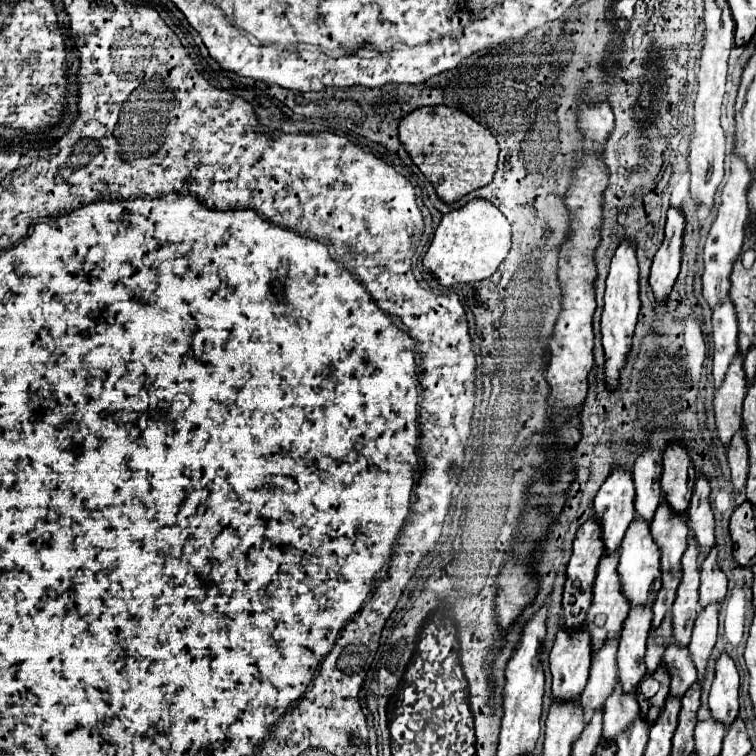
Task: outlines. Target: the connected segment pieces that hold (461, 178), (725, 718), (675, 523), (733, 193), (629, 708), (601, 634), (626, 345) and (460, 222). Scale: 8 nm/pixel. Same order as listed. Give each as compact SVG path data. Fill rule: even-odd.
M441 105L441 107L421 107L421 109L409 113L401 121L399 139L401 139L403 147L405 147L405 151L411 155L413 163L431 181L437 195L445 203L455 203L461 197L465 197L467 193L489 185L493 175L495 175L495 165L497 165L497 155L499 155L497 139L491 135L489 129L485 129L483 125L479 125L475 119L471 119L469 115L465 115L459 109L451 109L451 107L445 107L445 105ZM423 151L427 151L429 157L425 157Z
M723 653L715 663L715 679L709 691L709 707L711 715L717 721L725 723L725 727L729 727L729 723L733 723L733 717L737 717L739 711L737 691L739 691L739 673L735 669L733 659L727 653Z
M663 501L663 503L659 503L659 507L655 511L655 517L651 521L653 539L655 539L655 543L659 543L659 549L661 549L661 573L663 573L663 587L657 593L657 599L653 603L653 613L655 613L655 617L653 617L653 629L659 627L661 619L671 609L671 605L675 601L675 591L677 591L677 587L681 583L681 555L687 549L687 537L689 537L687 519L689 519L689 515L675 515L673 509L667 505L667 501Z
M735 151L731 155L731 173L729 179L723 187L723 195L721 195L721 205L717 209L717 217L711 225L709 237L705 241L705 273L703 273L703 297L707 299L707 303L711 307L715 307L721 299L725 299L725 295L729 295L729 275L731 275L731 267L733 261L739 257L741 247L743 247L743 227L749 215L747 209L747 189L751 183L751 171L745 163L743 157L739 157Z
M617 683L609 699L605 701L603 713L603 737L615 739L639 713L639 703L635 693L623 693L621 685Z
M617 553L603 555L593 585L593 603L587 611L585 627L593 639L593 651L601 649L607 639L619 637L623 621L629 613L629 601L621 591L621 579L617 573Z
M623 239L611 259L611 269L607 277L607 291L605 291L605 307L603 307L603 317L601 317L601 333L603 333L603 349L605 349L605 377L607 385L615 387L619 381L619 371L625 365L627 353L631 349L631 337L633 329L637 323L639 315L639 267L637 267L637 257L635 257L635 243L629 239Z
M473 199L463 209L443 215L433 243L423 257L425 271L433 273L441 285L473 283L491 277L503 263L511 247L511 225L501 211L485 201Z

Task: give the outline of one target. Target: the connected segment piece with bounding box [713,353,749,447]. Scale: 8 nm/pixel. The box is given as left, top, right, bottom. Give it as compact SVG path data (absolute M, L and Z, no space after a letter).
M737 353L725 373L725 379L721 383L721 389L715 393L715 419L717 419L717 431L719 439L727 447L735 431L741 427L741 407L743 399L747 395L747 381L743 371L743 355Z

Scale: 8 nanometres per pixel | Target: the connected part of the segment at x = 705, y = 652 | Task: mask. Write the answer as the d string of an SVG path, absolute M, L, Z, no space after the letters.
M707 605L693 627L693 637L689 643L689 651L693 655L693 663L699 671L699 681L705 675L705 667L707 667L707 659L711 655L711 649L715 645L717 639L717 605Z

